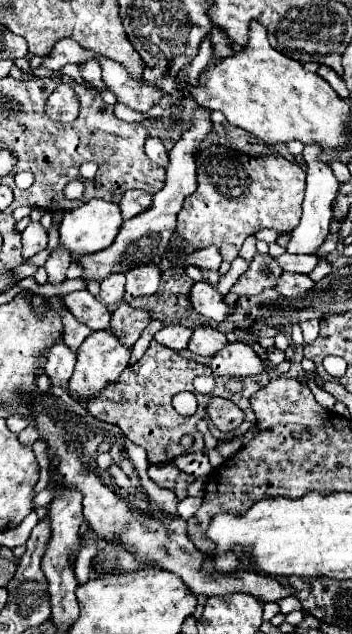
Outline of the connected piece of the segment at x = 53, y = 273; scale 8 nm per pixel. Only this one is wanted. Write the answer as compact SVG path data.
M58 222L52 224L52 228L48 230L48 236L50 236L50 242L48 242L48 250L50 250L50 256L44 264L46 272L48 272L48 282L50 284L60 284L66 280L66 270L72 262L72 254L62 248L60 244L60 236L58 236Z

